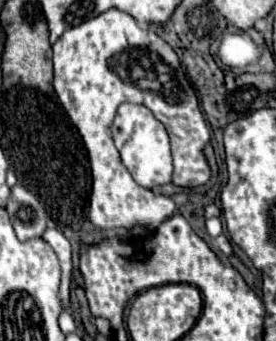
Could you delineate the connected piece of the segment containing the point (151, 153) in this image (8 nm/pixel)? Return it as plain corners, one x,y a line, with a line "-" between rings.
131,102
121,104
111,130
113,130
113,140
121,154
121,160
131,172
135,182
139,182
145,188
171,182
173,162
171,162
171,150
169,150
169,136
163,124
151,114
149,108
141,104
131,104

